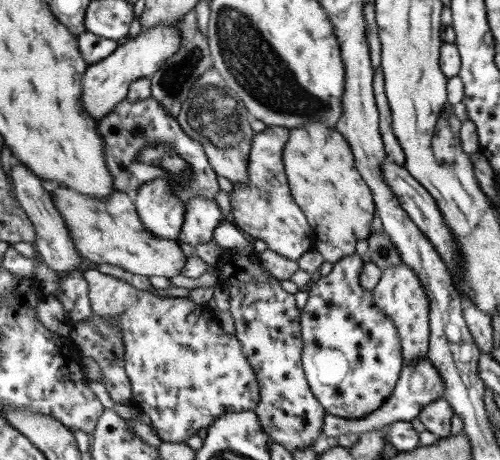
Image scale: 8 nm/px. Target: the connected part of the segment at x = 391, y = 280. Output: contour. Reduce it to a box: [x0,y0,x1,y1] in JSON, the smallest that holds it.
[372,263,428,364]

